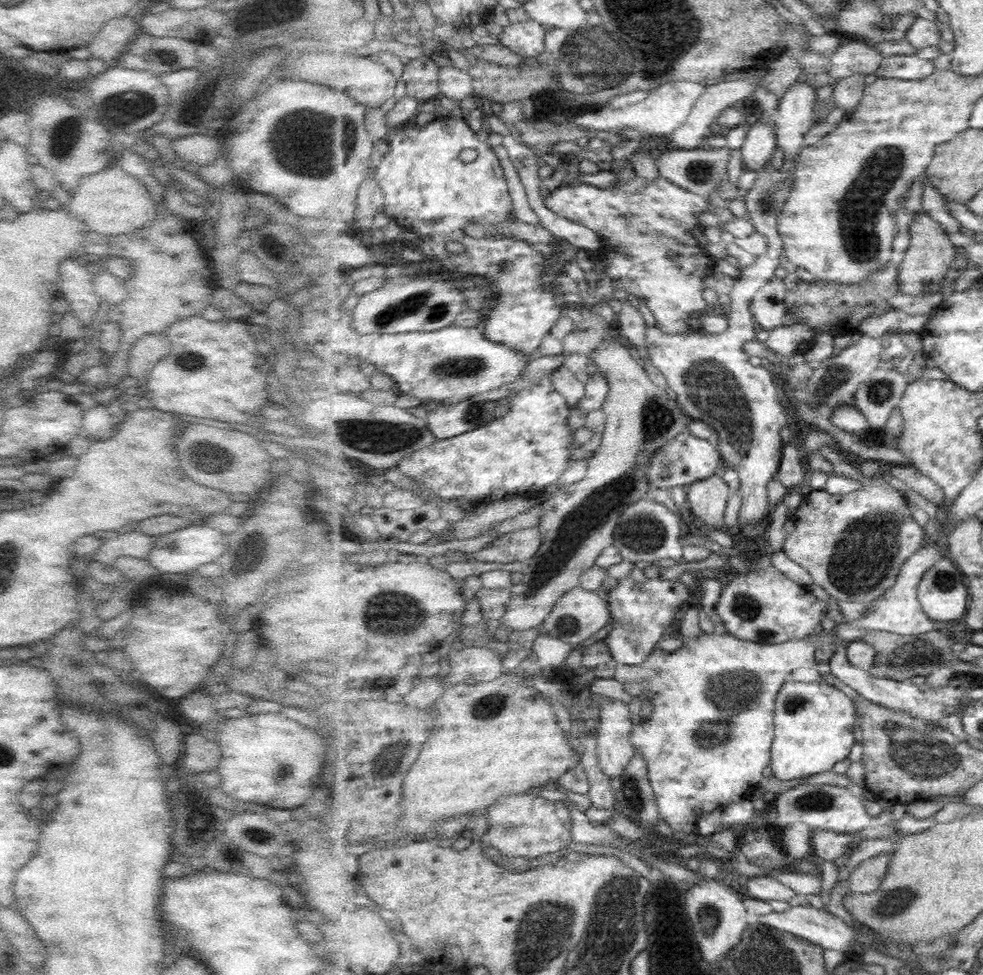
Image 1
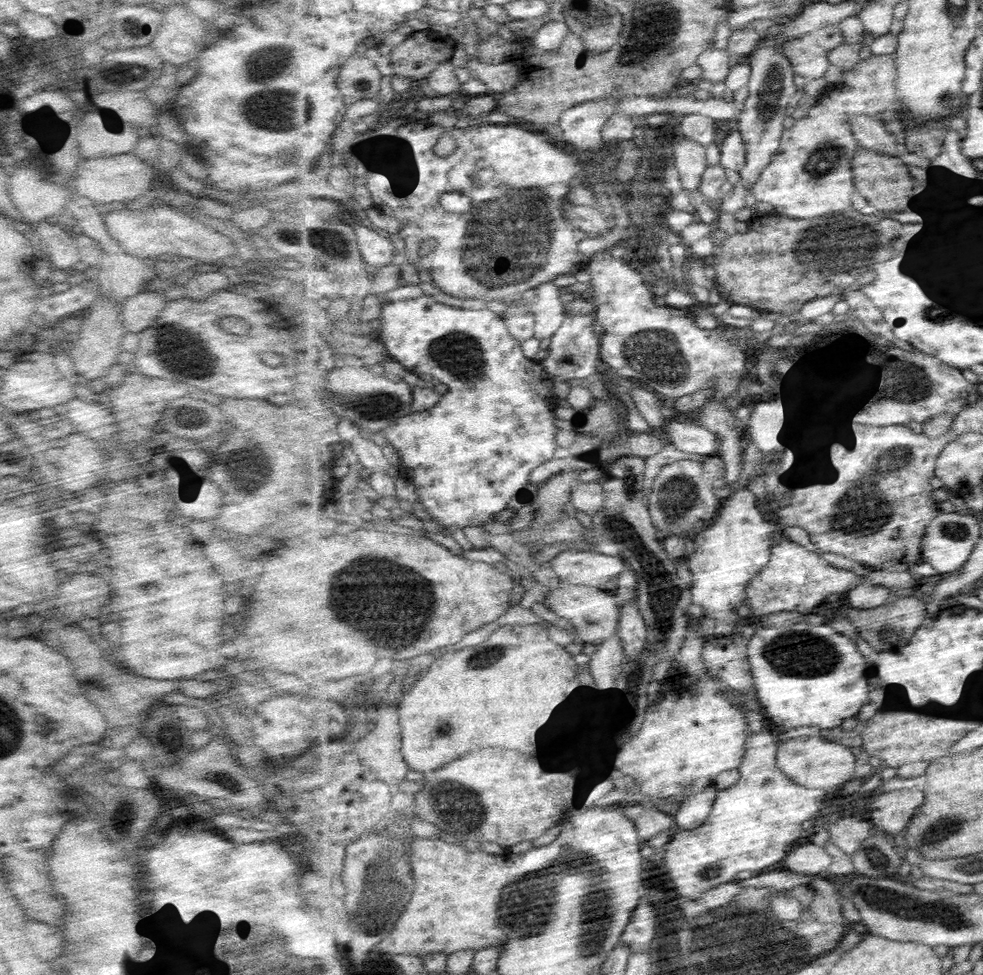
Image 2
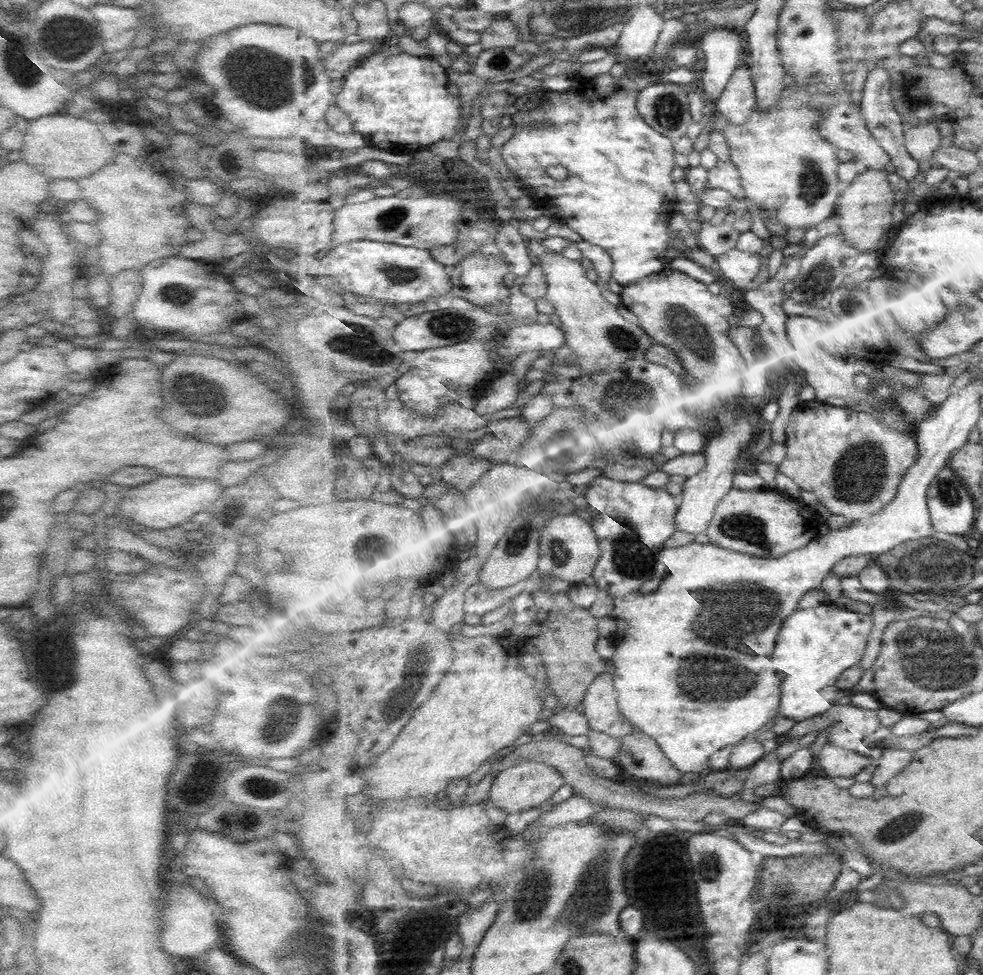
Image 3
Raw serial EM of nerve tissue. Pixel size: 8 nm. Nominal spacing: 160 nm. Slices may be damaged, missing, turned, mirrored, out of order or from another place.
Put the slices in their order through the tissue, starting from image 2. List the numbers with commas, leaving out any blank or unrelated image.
2, 1, 3

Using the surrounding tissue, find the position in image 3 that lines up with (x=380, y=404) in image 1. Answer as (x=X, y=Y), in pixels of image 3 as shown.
(x=352, y=310)

